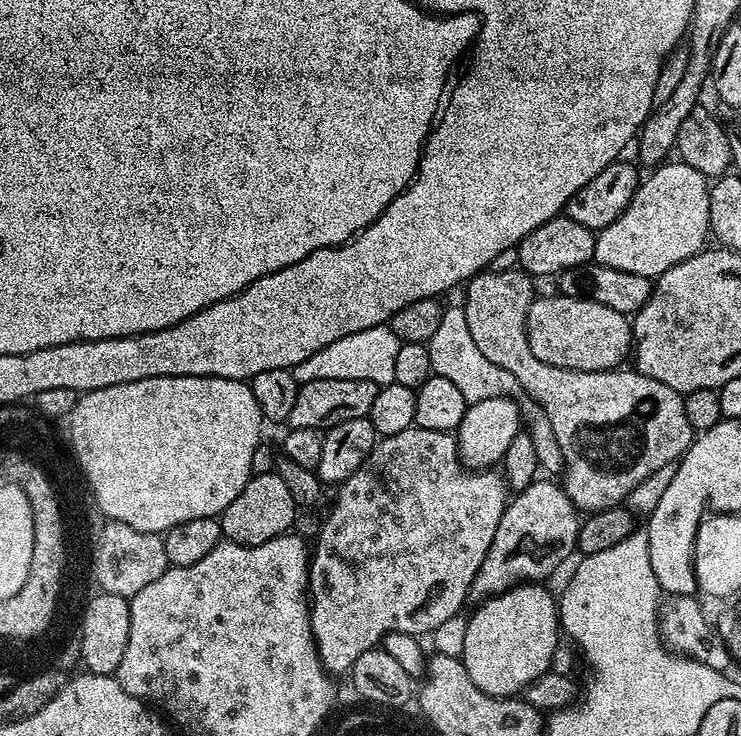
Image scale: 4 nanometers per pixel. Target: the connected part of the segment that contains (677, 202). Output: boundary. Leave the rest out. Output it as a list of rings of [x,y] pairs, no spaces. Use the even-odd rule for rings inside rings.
[[[665,162],[641,179],[634,198],[626,210],[610,226],[596,232],[595,263],[614,266],[614,270],[627,270],[629,274],[642,274],[649,278],[661,276],[670,266],[678,266],[686,258],[696,255],[705,247],[704,239],[709,239],[710,229],[710,187],[709,177],[694,170],[683,162]]]

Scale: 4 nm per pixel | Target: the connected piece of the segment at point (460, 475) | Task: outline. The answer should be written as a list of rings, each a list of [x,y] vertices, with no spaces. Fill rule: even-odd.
[[[413,426],[413,427],[410,427],[410,428],[407,428],[407,429],[406,429],[406,430],[402,430],[402,434],[394,434],[394,435],[393,435],[393,436],[386,436],[386,437],[383,437],[383,439],[381,439],[381,440],[380,440],[380,441],[379,441],[379,443],[377,443],[377,445],[376,445],[376,448],[375,448],[375,450],[374,450],[374,451],[372,451],[372,453],[371,453],[371,454],[370,454],[370,458],[366,458],[366,462],[362,462],[362,466],[358,466],[358,470],[354,470],[354,474],[350,474],[350,478],[346,478],[346,479],[345,479],[345,480],[344,480],[344,483],[343,483],[343,484],[341,484],[341,485],[339,485],[339,488],[338,488],[338,491],[337,491],[337,492],[340,492],[340,493],[338,493],[338,494],[337,494],[337,496],[336,496],[336,505],[334,505],[334,506],[333,506],[333,508],[332,508],[332,513],[330,513],[330,514],[329,514],[329,516],[328,516],[328,517],[326,517],[326,518],[325,518],[325,520],[324,520],[324,525],[322,525],[322,526],[321,526],[321,528],[320,528],[320,537],[318,537],[318,538],[317,538],[317,540],[316,540],[316,548],[315,548],[315,544],[314,544],[314,551],[313,551],[313,552],[312,552],[312,553],[311,553],[311,556],[310,556],[310,571],[309,571],[309,574],[308,574],[308,590],[309,590],[309,593],[310,593],[310,615],[311,615],[311,618],[312,618],[312,635],[313,635],[313,637],[314,637],[314,639],[315,639],[315,641],[316,641],[316,650],[317,650],[317,652],[319,652],[319,653],[320,653],[320,661],[321,661],[321,662],[323,662],[323,664],[324,664],[324,666],[325,666],[325,668],[327,668],[327,669],[328,669],[328,671],[329,671],[329,673],[332,673],[332,674],[337,674],[337,673],[336,673],[336,672],[344,672],[344,674],[348,674],[348,673],[351,673],[351,671],[352,671],[352,667],[353,667],[353,666],[354,666],[354,662],[358,662],[358,658],[359,658],[359,657],[360,657],[360,656],[361,656],[361,654],[366,654],[366,650],[370,650],[370,649],[371,649],[371,648],[374,648],[374,647],[377,647],[377,645],[379,645],[379,644],[380,644],[380,643],[381,643],[381,641],[383,641],[383,639],[384,639],[384,637],[385,637],[385,635],[386,635],[386,634],[387,634],[387,633],[390,633],[390,632],[405,632],[405,633],[406,633],[406,634],[410,634],[410,635],[411,635],[411,636],[415,636],[415,637],[417,637],[417,638],[420,638],[420,637],[423,637],[423,635],[422,635],[422,634],[423,634],[423,632],[425,632],[425,634],[431,634],[431,633],[432,633],[432,632],[433,632],[433,631],[434,631],[434,630],[435,630],[435,628],[436,628],[436,627],[438,627],[438,626],[440,626],[440,625],[441,625],[441,624],[442,624],[442,622],[444,622],[444,621],[446,621],[446,619],[450,619],[450,618],[454,618],[454,617],[455,617],[455,616],[457,616],[457,614],[458,614],[458,613],[459,613],[459,612],[460,612],[460,611],[461,611],[461,609],[460,609],[460,607],[462,607],[462,606],[463,606],[463,604],[464,604],[464,599],[466,599],[466,598],[467,598],[467,599],[469,599],[469,596],[470,596],[470,589],[471,589],[471,587],[472,587],[472,583],[473,583],[473,582],[474,582],[474,578],[475,578],[475,577],[476,577],[476,575],[477,575],[477,574],[478,574],[478,570],[479,570],[479,569],[480,569],[480,567],[481,567],[481,566],[482,566],[482,562],[483,562],[483,561],[484,561],[484,559],[485,559],[485,558],[486,558],[486,554],[487,554],[487,553],[488,553],[488,551],[489,551],[489,550],[490,550],[490,542],[494,542],[494,530],[498,530],[498,522],[499,522],[499,521],[500,521],[500,519],[501,519],[501,518],[502,518],[502,514],[503,514],[503,513],[504,513],[504,507],[505,507],[505,506],[507,506],[507,505],[508,505],[508,501],[509,501],[509,499],[510,499],[510,492],[509,492],[509,489],[508,489],[508,488],[507,488],[507,487],[506,487],[506,481],[505,481],[505,479],[504,479],[504,477],[503,477],[503,475],[501,475],[501,473],[500,473],[500,472],[499,472],[499,471],[496,471],[496,470],[469,470],[469,469],[467,469],[467,468],[465,468],[465,467],[464,467],[464,465],[463,465],[463,463],[462,463],[462,461],[461,461],[461,458],[460,458],[460,454],[459,454],[459,451],[458,451],[458,440],[457,440],[457,437],[456,437],[456,436],[455,436],[455,435],[453,435],[453,433],[451,433],[451,432],[435,432],[435,431],[434,431],[434,430],[426,430],[426,429],[425,429],[425,428],[418,428],[418,427],[415,427],[415,426]]]

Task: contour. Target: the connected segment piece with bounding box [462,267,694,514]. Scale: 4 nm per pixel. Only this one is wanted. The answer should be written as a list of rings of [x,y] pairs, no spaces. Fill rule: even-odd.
[[[519,267],[510,270],[502,270],[501,272],[493,272],[485,270],[479,272],[477,276],[473,276],[466,285],[468,293],[464,296],[462,307],[466,314],[466,326],[470,330],[470,338],[474,338],[478,350],[482,350],[485,358],[490,358],[490,362],[494,362],[494,366],[502,366],[502,370],[510,370],[510,374],[514,374],[514,378],[520,383],[520,392],[527,399],[536,403],[537,409],[550,422],[550,426],[554,430],[554,438],[560,447],[560,453],[564,459],[564,467],[562,469],[562,487],[564,493],[572,500],[572,504],[584,514],[594,512],[602,512],[605,508],[614,508],[623,505],[625,501],[631,497],[640,483],[646,478],[650,478],[650,474],[654,474],[654,470],[659,470],[667,464],[676,464],[684,451],[692,445],[694,433],[690,422],[686,422],[686,406],[684,405],[684,396],[675,392],[670,386],[666,386],[662,382],[658,382],[649,376],[643,376],[641,372],[635,370],[613,370],[610,372],[570,372],[567,368],[559,368],[558,366],[550,366],[546,362],[538,362],[538,358],[534,358],[534,350],[530,350],[530,342],[528,341],[528,311],[534,299],[534,291],[532,292],[533,277]]]

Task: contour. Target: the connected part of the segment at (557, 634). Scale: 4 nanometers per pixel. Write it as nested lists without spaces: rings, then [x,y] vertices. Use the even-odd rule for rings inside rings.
[[[540,582],[518,584],[507,592],[487,597],[481,603],[484,605],[473,616],[467,617],[462,659],[466,666],[466,674],[470,674],[470,682],[474,682],[474,686],[478,686],[478,690],[482,690],[488,696],[515,697],[553,667],[552,654],[556,650],[556,643],[562,640],[562,629],[557,597],[552,597],[544,587],[545,585]]]

